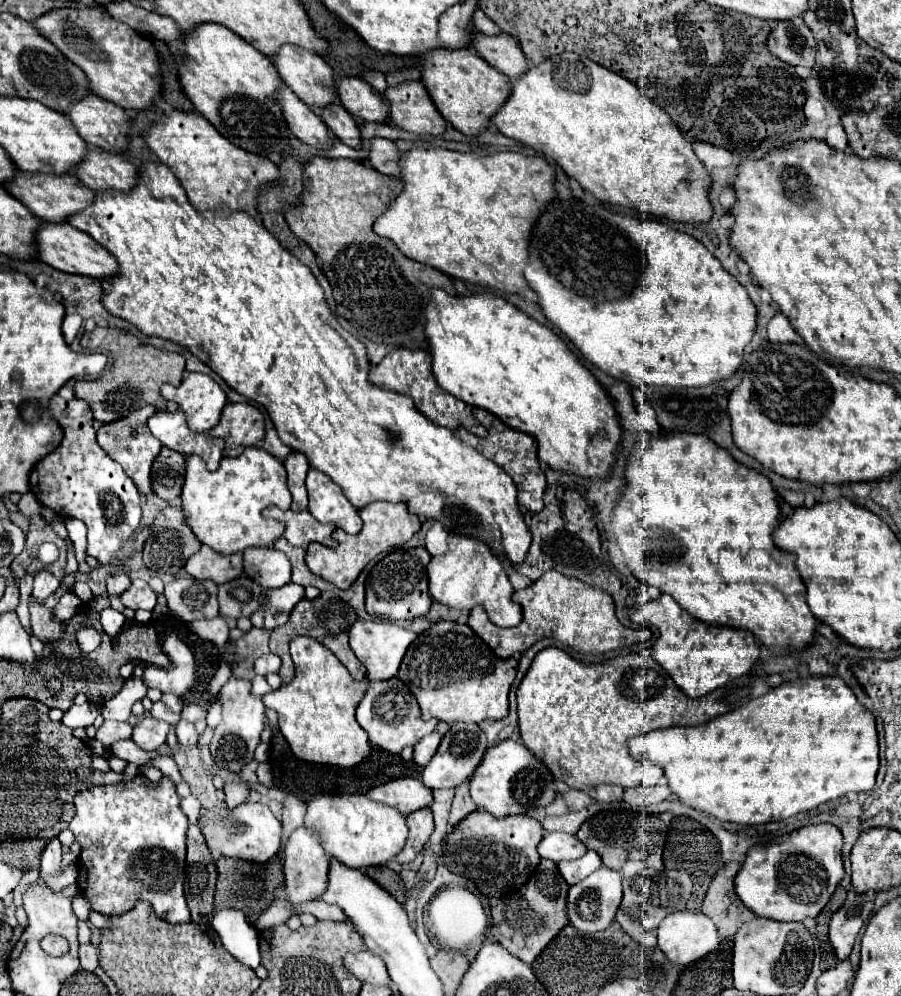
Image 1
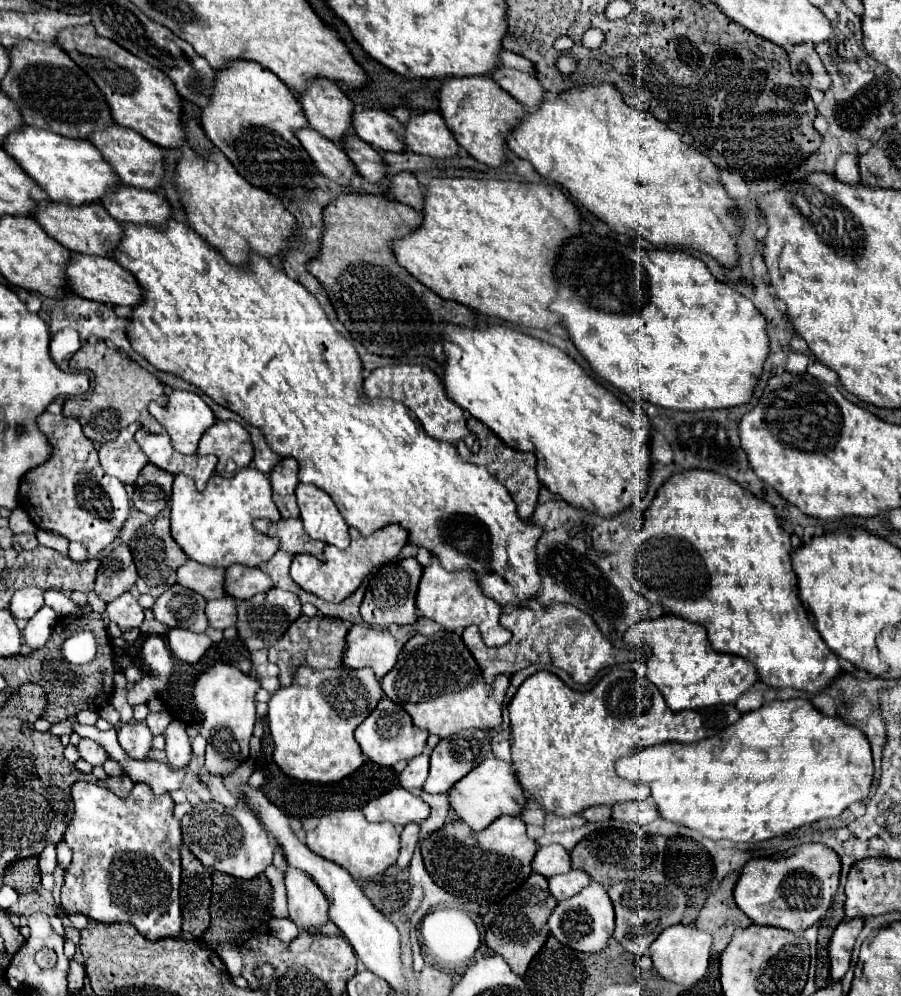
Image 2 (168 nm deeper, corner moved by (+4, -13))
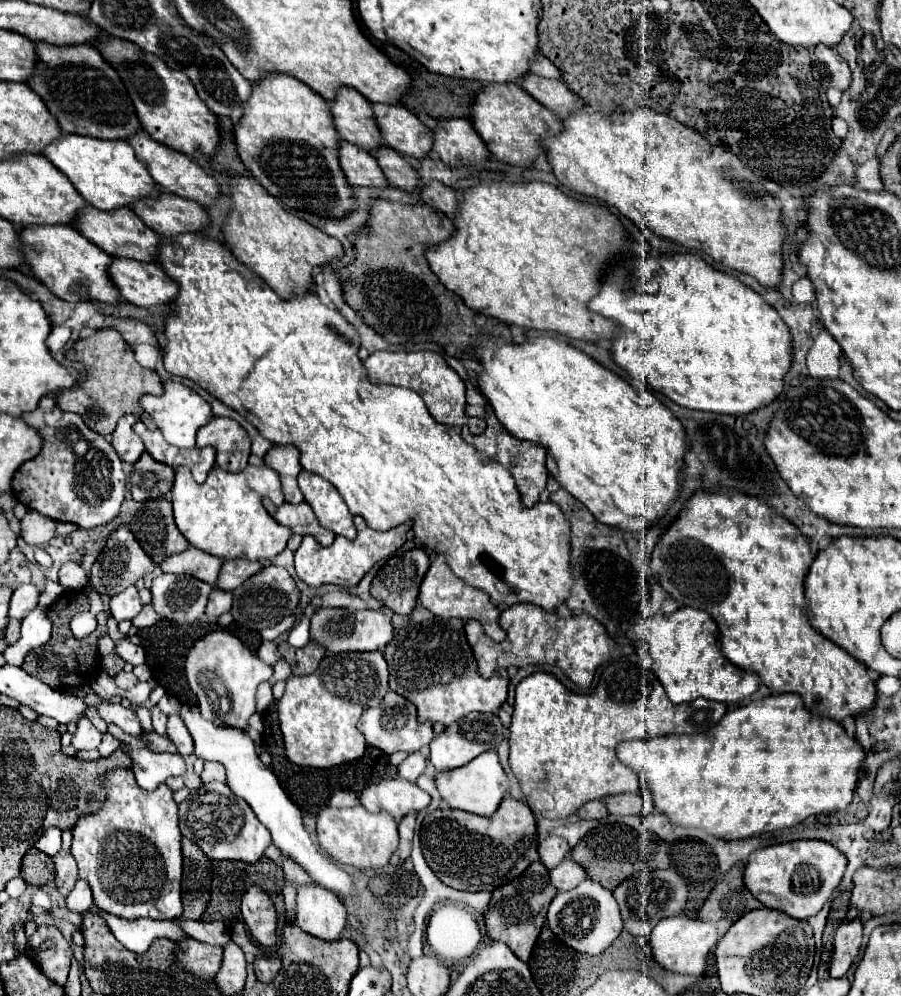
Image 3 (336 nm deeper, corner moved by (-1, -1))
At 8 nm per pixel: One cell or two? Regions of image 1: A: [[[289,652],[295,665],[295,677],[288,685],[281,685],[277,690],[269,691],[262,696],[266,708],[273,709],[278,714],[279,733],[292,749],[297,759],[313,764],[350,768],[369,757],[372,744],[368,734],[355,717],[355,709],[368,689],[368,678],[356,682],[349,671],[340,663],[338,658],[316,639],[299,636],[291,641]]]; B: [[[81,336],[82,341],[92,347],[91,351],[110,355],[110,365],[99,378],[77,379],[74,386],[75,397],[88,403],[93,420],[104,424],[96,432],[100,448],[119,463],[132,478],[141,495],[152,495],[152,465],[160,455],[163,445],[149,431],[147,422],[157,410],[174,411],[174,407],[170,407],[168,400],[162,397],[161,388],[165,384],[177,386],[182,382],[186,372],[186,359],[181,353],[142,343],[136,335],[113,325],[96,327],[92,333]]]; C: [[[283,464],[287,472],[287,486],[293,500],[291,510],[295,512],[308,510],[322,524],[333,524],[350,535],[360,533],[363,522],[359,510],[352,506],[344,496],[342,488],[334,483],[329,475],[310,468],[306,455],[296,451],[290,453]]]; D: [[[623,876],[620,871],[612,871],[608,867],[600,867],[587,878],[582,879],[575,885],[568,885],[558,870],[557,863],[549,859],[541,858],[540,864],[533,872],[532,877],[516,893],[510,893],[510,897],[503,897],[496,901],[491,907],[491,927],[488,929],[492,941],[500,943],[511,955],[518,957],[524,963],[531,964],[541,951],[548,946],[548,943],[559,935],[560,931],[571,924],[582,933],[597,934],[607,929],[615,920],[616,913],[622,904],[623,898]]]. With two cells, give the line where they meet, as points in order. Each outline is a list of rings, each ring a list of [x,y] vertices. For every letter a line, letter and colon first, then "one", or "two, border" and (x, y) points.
A: one
B: two, border (157, 409), (151, 404), (147, 404), (121, 418), (104, 424)
C: two, border (310, 468), (304, 481), (308, 497), (308, 509)
D: two, border (570, 886), (567, 890), (566, 899), (569, 923)

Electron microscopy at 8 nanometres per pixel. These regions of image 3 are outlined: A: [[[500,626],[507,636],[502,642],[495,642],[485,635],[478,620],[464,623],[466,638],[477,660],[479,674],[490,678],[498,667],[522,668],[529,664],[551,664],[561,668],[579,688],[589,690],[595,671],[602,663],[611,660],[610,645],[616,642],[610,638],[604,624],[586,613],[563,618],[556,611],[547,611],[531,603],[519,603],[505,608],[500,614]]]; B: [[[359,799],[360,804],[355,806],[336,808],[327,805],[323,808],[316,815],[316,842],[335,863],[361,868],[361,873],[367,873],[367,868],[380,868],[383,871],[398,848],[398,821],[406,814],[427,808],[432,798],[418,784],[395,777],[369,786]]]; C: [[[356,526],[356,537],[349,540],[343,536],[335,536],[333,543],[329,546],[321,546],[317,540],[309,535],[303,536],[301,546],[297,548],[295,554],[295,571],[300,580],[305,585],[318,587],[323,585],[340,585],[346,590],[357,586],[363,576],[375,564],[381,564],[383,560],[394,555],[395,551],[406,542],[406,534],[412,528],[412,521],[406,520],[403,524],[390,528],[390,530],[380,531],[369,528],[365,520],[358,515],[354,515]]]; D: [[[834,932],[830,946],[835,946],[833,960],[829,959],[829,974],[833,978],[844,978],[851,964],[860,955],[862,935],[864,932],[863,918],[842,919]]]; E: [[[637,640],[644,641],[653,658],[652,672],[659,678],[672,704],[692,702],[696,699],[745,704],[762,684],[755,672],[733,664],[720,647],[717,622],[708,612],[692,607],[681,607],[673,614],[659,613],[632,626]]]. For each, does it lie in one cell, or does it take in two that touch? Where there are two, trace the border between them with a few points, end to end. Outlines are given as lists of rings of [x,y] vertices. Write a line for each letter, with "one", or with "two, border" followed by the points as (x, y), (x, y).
A: one
B: two, border (360, 803), (373, 812), (386, 811), (397, 821)
C: one
D: one
E: one

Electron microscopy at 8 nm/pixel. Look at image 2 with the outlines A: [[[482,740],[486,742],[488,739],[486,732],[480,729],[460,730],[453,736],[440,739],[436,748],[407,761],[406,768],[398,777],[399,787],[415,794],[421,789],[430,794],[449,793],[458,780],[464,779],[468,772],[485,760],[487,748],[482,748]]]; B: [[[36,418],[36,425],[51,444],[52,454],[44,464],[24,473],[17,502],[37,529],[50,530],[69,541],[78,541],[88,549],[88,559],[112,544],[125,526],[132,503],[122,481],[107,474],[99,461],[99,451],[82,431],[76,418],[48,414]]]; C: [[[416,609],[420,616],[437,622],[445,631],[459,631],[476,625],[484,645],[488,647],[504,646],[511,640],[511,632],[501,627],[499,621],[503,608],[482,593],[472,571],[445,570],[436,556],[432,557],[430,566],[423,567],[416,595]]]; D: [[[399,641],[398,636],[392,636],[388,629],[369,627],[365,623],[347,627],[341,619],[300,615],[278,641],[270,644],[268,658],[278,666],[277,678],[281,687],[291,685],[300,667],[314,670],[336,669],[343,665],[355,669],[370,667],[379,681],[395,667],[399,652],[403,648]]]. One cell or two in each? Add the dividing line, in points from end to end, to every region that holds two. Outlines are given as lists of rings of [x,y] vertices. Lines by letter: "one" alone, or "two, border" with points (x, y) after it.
A: two, border (429, 752), (428, 772), (422, 784), (423, 788)
B: one
C: one
D: two, border (348, 627), (341, 658), (343, 664)

